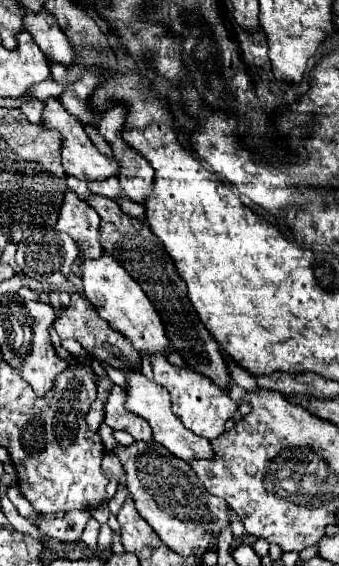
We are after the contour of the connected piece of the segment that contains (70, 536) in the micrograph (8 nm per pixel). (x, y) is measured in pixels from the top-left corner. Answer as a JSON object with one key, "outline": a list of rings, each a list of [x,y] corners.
{"outline":[[[68,511],[62,517],[56,517],[49,521],[40,519],[38,529],[44,535],[50,535],[64,543],[76,543],[80,541],[80,535],[86,527],[86,521],[90,517],[90,511]]]}

